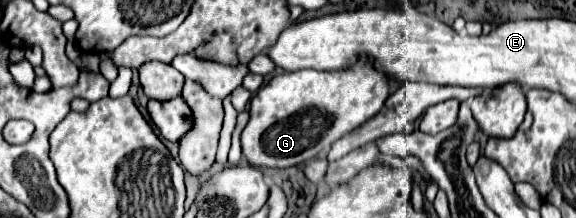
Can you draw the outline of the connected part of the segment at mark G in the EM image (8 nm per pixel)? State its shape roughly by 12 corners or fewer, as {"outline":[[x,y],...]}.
{"outline":[[372,58],[278,74],[250,100],[242,152],[288,168],[376,116]]}

